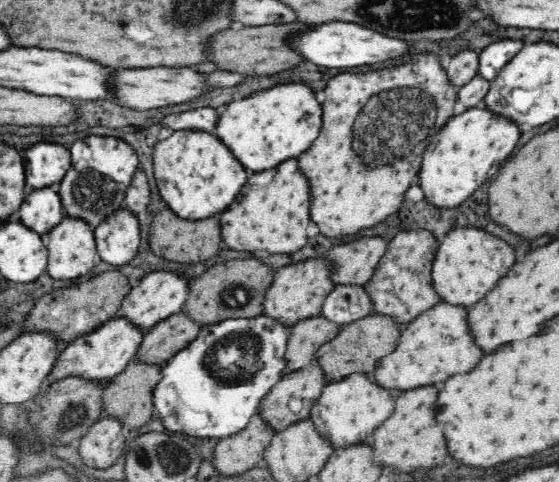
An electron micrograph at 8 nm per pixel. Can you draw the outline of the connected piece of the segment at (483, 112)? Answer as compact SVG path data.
M483 105L469 107L463 113L451 116L439 135L431 139L431 145L423 155L419 181L427 201L437 207L457 207L463 203L489 179L487 173L515 151L519 137L521 133L511 119L493 115L493 111Z

